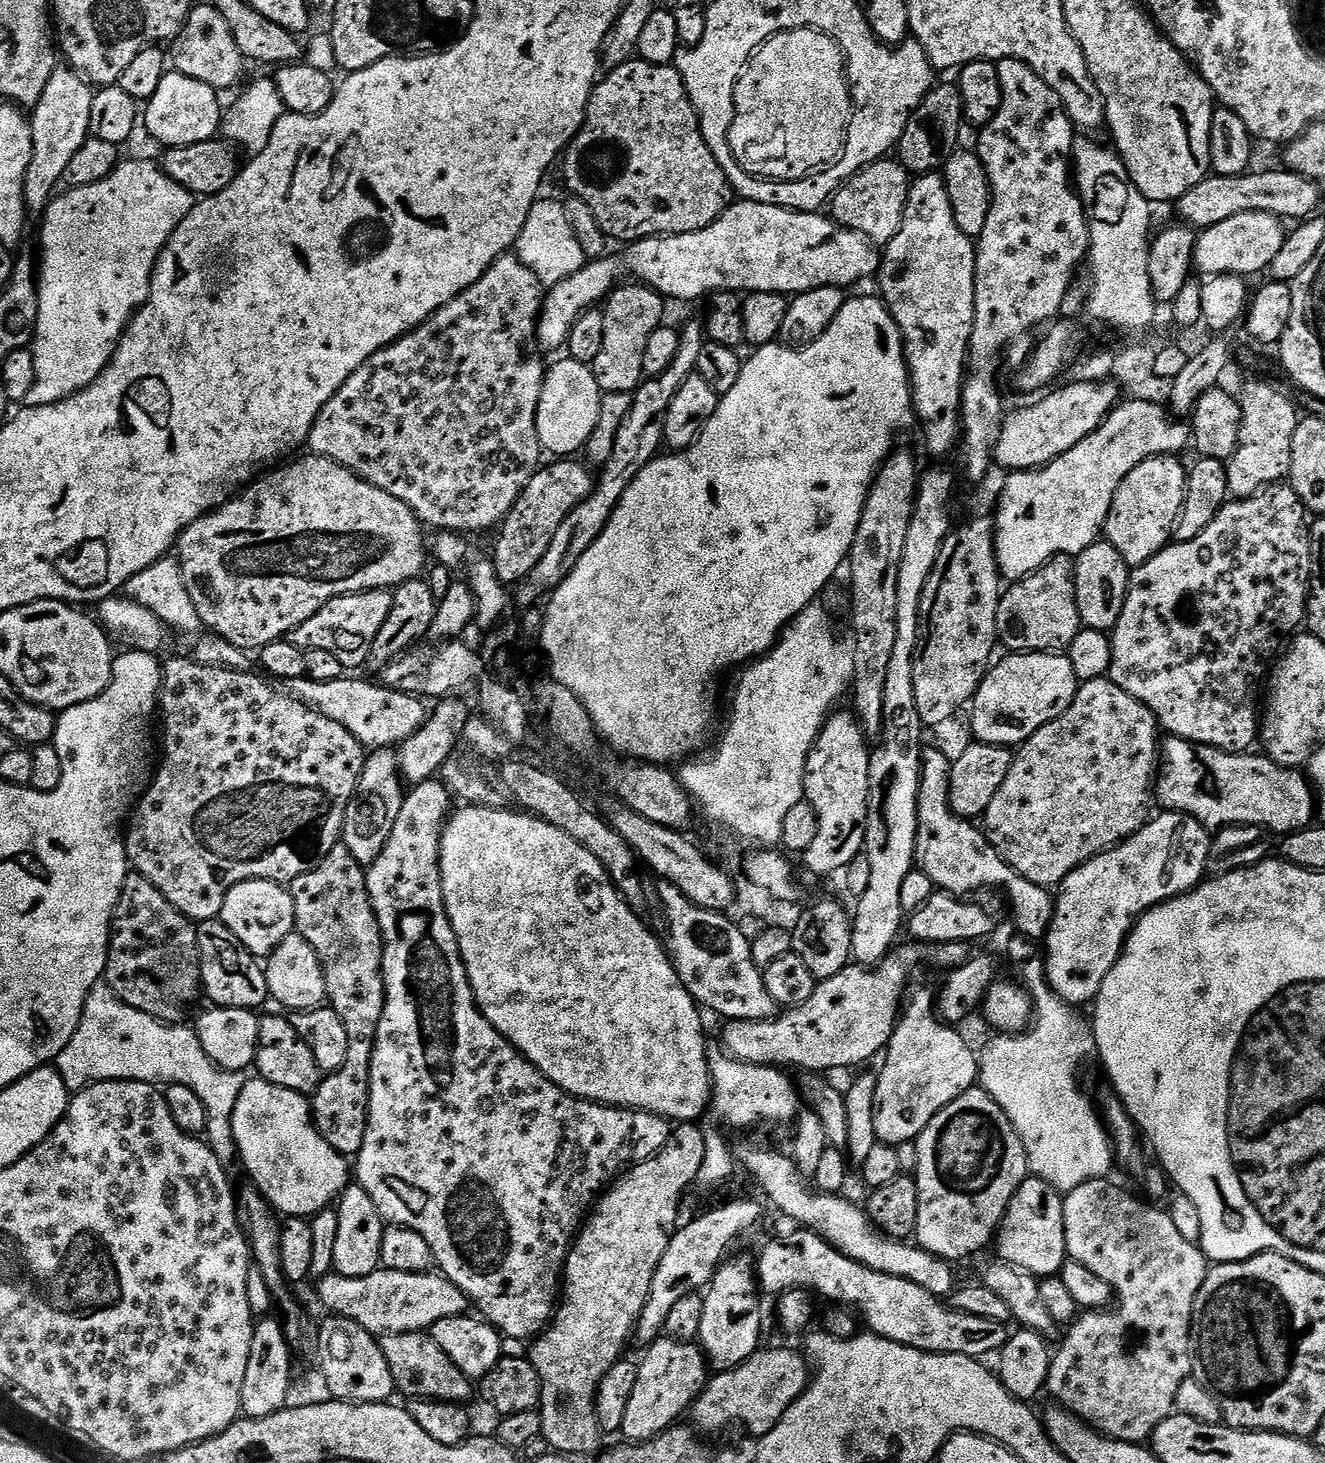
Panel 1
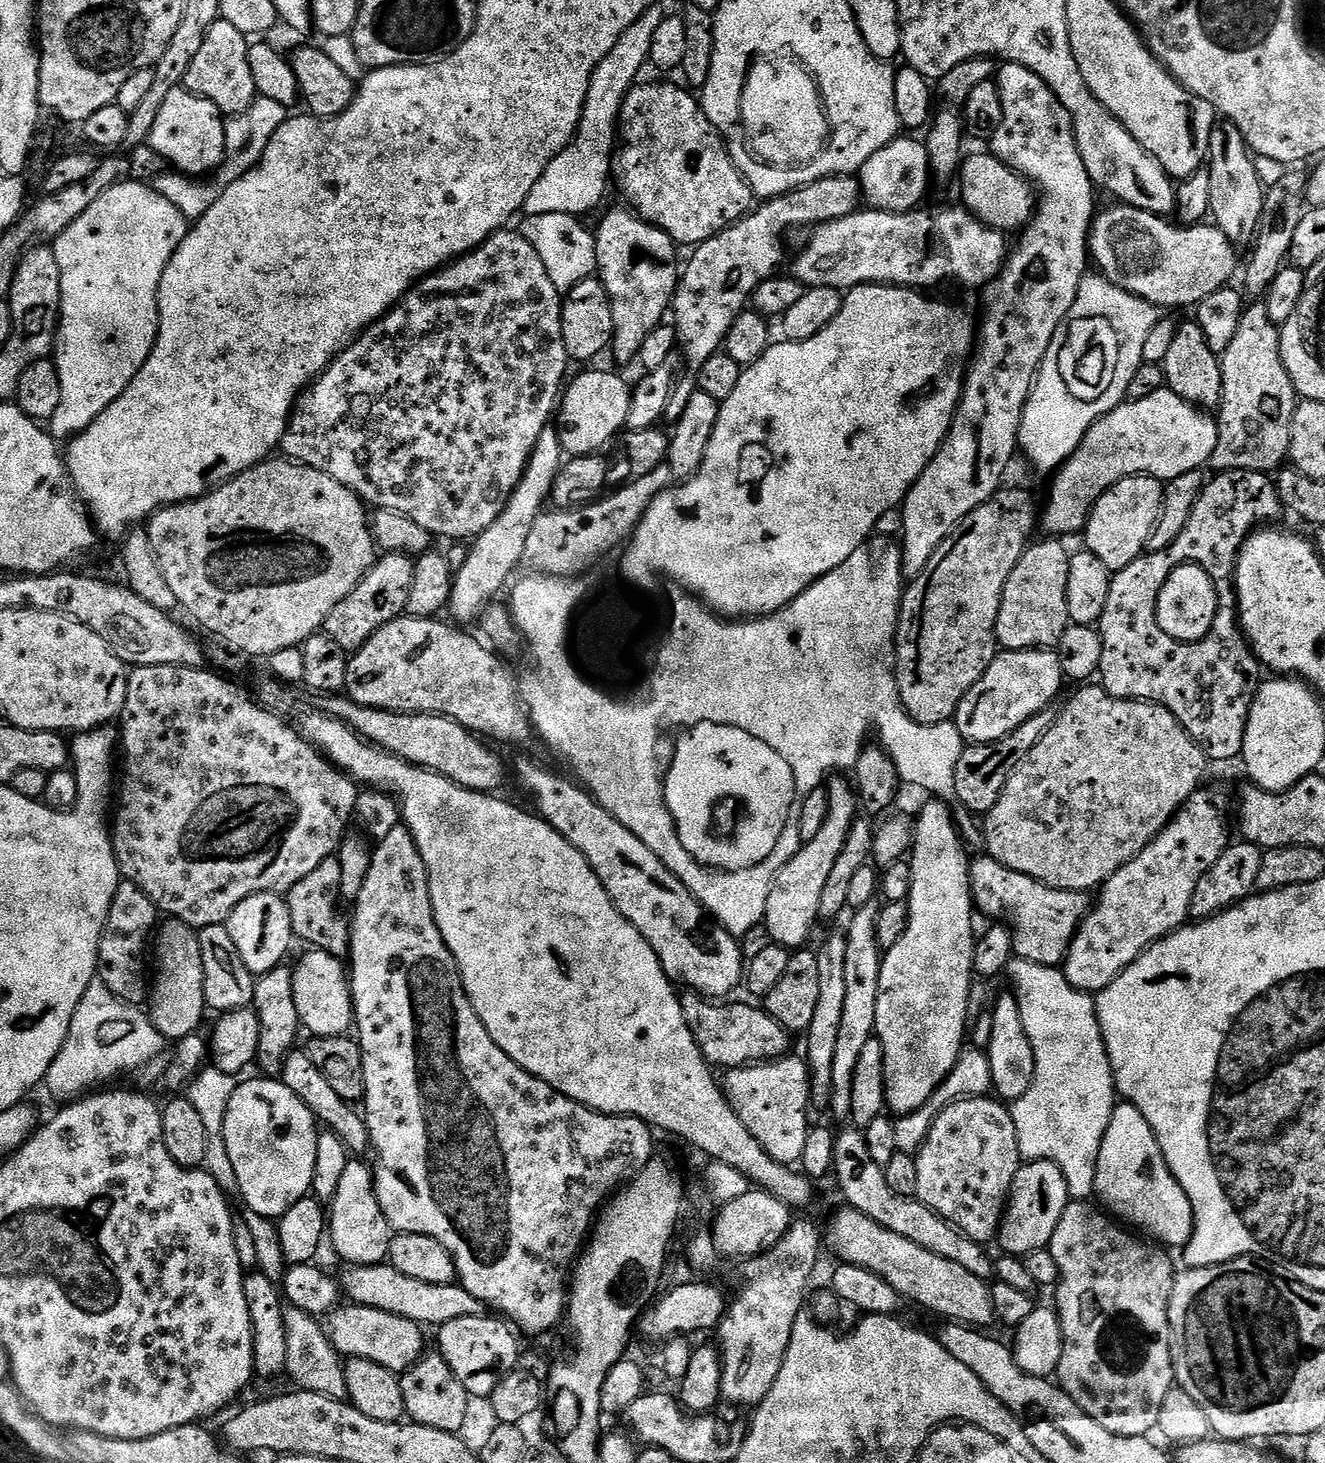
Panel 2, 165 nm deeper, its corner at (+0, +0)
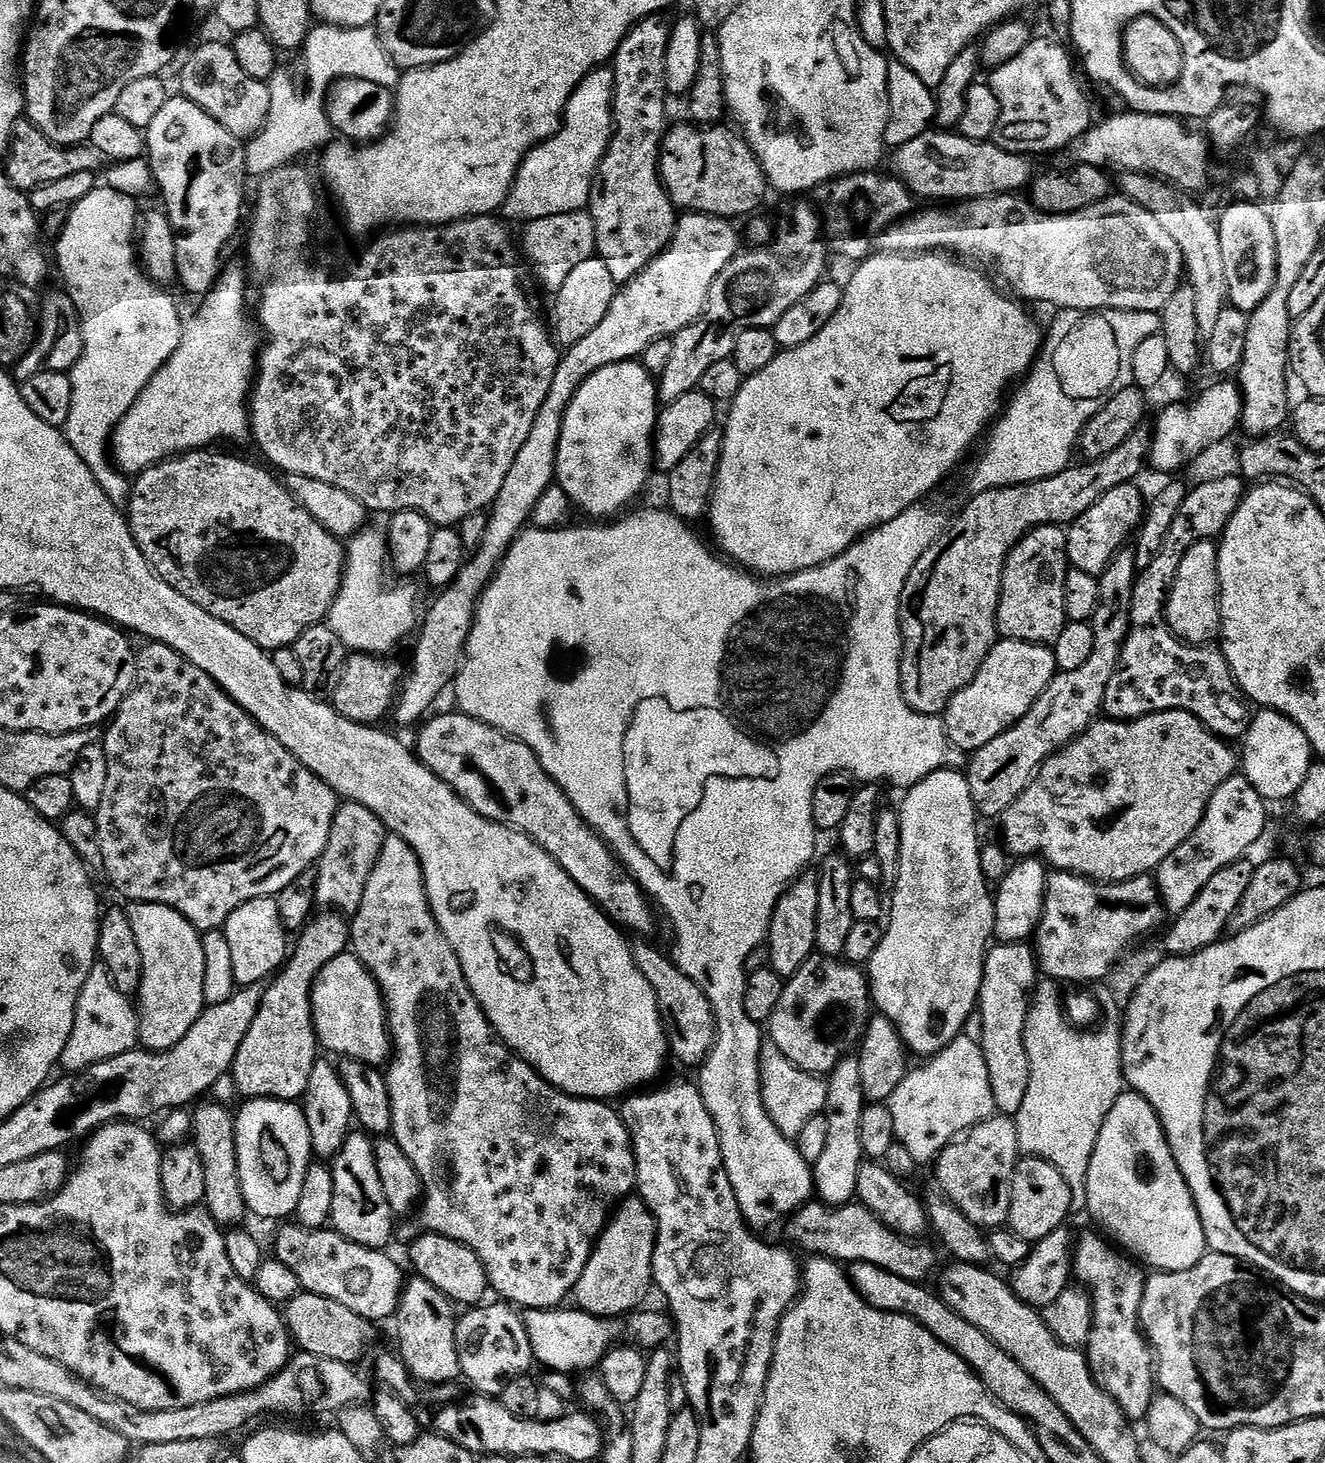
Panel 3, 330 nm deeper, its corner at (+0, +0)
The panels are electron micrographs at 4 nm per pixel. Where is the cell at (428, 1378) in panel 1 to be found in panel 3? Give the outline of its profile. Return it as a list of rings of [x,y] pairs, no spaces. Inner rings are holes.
[[[301,1290],[294,1299],[283,1305],[282,1315],[295,1347],[301,1352],[318,1354],[318,1358],[331,1358],[334,1362],[356,1366],[359,1365],[359,1360],[363,1358],[364,1351],[376,1340],[377,1325],[373,1321],[354,1314],[354,1310],[342,1306],[342,1302],[334,1302],[334,1298],[322,1298],[322,1294]]]

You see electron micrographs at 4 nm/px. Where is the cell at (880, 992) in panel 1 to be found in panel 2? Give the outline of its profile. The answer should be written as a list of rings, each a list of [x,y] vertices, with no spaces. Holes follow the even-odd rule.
[[[688,994],[688,997],[685,995],[682,1003],[686,1020],[702,1050],[702,1054],[708,1059],[709,1065],[715,1066],[717,1069],[720,1067],[724,1068],[723,1070],[731,1070],[757,1062],[776,1062],[789,1055],[788,1040],[790,1040],[790,1033],[769,1012],[764,1011],[763,1007],[751,1008],[748,1004],[713,1002],[711,999],[701,998],[695,994]]]

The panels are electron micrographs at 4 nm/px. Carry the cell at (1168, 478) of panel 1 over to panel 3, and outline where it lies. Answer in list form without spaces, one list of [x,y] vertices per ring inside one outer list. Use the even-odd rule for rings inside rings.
[[[1135,483],[1123,484],[1115,490],[1110,490],[1110,494],[1102,494],[1102,498],[1098,498],[1098,502],[1094,502],[1094,506],[1090,506],[1086,514],[1082,514],[1082,518],[1067,525],[1068,562],[1072,568],[1098,578],[1120,553],[1121,548],[1135,537],[1144,522],[1146,511],[1146,496],[1136,487]]]

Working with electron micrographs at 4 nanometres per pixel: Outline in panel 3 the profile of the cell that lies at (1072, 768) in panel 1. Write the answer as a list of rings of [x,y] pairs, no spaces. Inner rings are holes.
[[[1166,710],[1165,712],[1155,712],[1154,714],[1146,714],[1137,720],[1110,720],[1107,718],[1097,719],[1096,723],[1091,724],[1077,740],[1072,740],[1061,750],[1055,752],[1053,756],[1049,756],[1044,761],[1038,771],[1036,777],[1030,782],[1030,786],[1026,786],[1026,790],[1022,790],[1022,794],[1012,805],[1004,812],[1003,816],[999,817],[1000,832],[1004,835],[1002,839],[1003,847],[1006,849],[1009,857],[1012,858],[1035,858],[1044,861],[1049,869],[1057,872],[1073,872],[1076,876],[1085,876],[1087,880],[1094,880],[1102,884],[1117,884],[1118,882],[1126,882],[1130,878],[1138,878],[1139,876],[1147,876],[1155,873],[1162,862],[1166,862],[1166,858],[1170,858],[1170,854],[1174,854],[1174,850],[1178,850],[1178,846],[1182,846],[1182,842],[1186,842],[1186,838],[1190,838],[1190,834],[1194,834],[1194,830],[1198,830],[1198,826],[1202,822],[1202,818],[1206,814],[1206,806],[1210,802],[1210,798],[1214,798],[1214,790],[1218,790],[1218,786],[1222,786],[1222,782],[1226,782],[1230,777],[1237,775],[1238,772],[1238,752],[1229,741],[1220,739],[1219,736],[1212,735],[1207,726],[1198,718],[1194,718],[1194,714],[1183,712],[1182,710]]]

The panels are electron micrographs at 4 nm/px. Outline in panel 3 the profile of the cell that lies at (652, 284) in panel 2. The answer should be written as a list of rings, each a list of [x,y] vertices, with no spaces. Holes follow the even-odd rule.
[[[657,14],[648,16],[645,20],[639,20],[635,26],[626,34],[626,38],[618,46],[616,55],[611,61],[610,67],[614,74],[614,94],[612,95],[612,141],[608,144],[606,154],[602,158],[602,162],[596,171],[596,177],[592,183],[592,199],[590,201],[590,211],[592,213],[592,221],[594,222],[594,230],[596,231],[596,255],[602,262],[606,262],[606,266],[610,270],[610,274],[614,277],[614,282],[618,286],[623,286],[632,281],[634,277],[641,272],[650,262],[654,262],[654,258],[658,258],[658,254],[662,254],[668,249],[668,243],[672,240],[672,235],[676,229],[676,221],[678,219],[678,209],[672,203],[672,199],[668,197],[668,192],[664,189],[664,183],[660,180],[660,154],[664,143],[664,134],[669,127],[670,121],[664,115],[667,114],[668,108],[664,105],[666,101],[666,89],[664,86],[664,71],[666,70],[666,46],[670,42],[670,34],[672,33],[673,21],[667,20],[667,15]]]

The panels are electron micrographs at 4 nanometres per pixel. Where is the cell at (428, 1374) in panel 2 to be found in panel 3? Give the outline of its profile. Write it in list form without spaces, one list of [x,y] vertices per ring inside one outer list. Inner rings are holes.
[[[413,1275],[405,1283],[400,1294],[400,1304],[396,1308],[396,1340],[400,1343],[398,1355],[408,1367],[413,1381],[420,1380],[427,1386],[448,1386],[461,1379],[458,1362],[458,1342],[456,1341],[457,1305],[449,1300],[438,1286],[430,1286],[420,1276]]]

